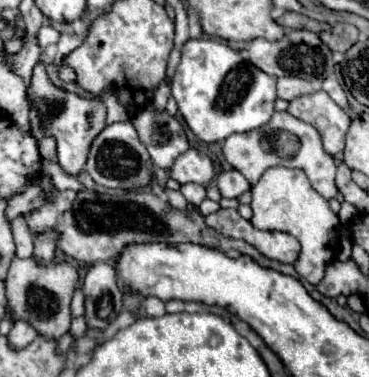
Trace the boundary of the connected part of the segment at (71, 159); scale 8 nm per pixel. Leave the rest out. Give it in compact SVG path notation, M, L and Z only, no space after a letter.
M36 63L36 67L34 67L32 81L28 85L28 95L34 99L36 107L42 113L42 123L46 127L46 133L56 137L56 143L58 143L58 163L64 167L66 173L78 175L82 171L84 163L86 163L88 149L90 149L94 137L106 125L106 107L104 107L102 99L100 97L82 99L82 97L78 97L74 93L62 91L60 87L56 87L46 77L46 69L44 69L42 63Z

